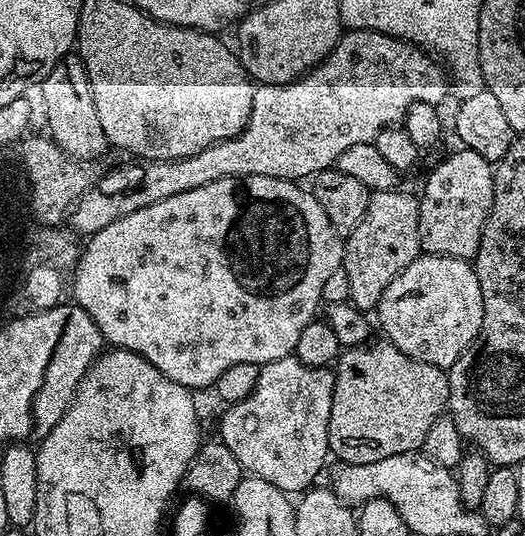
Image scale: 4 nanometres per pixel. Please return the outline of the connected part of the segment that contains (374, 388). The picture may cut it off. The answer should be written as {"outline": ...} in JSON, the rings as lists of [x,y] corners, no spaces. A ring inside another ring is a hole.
{"outline":[[[385,340],[371,341],[369,344],[360,346],[351,346],[343,349],[338,355],[338,361],[333,367],[334,372],[334,391],[332,392],[332,416],[328,416],[328,444],[330,445],[330,454],[338,457],[339,463],[350,463],[352,465],[372,464],[373,461],[383,460],[384,457],[400,456],[401,453],[412,453],[421,451],[424,444],[424,436],[428,436],[428,428],[436,424],[436,420],[443,417],[450,400],[450,380],[447,371],[441,366],[424,364],[412,356],[404,356],[400,348]]]}

